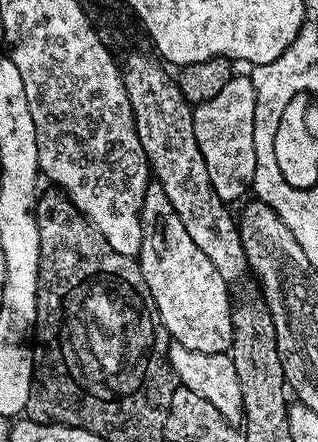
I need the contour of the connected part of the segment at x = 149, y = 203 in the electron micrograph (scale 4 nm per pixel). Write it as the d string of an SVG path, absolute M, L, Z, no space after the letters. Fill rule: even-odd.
M148 183L147 193L141 206L141 226L144 228L146 235L143 238L143 245L139 247L138 262L141 274L151 291L153 302L161 314L161 322L167 328L168 337L174 343L180 344L183 348L197 350L205 354L217 354L218 352L227 352L231 346L233 338L233 326L231 325L231 309L233 299L229 293L229 285L217 274L217 269L213 267L213 262L197 250L193 238L181 226L181 218L169 206L169 198L165 198L165 190L157 183Z

